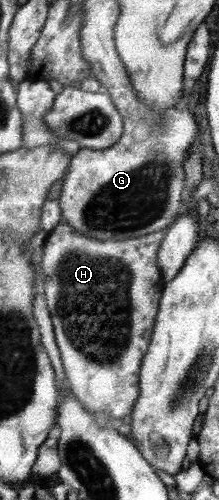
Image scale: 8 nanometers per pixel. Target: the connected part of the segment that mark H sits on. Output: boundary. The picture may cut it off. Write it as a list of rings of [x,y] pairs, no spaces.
[[[64,221],[47,235],[41,258],[41,271],[45,275],[45,302],[53,322],[67,386],[78,404],[91,415],[109,412],[113,418],[129,416],[139,397],[141,359],[151,341],[164,287],[157,266],[157,249],[164,239],[163,235],[165,232],[161,230],[134,239],[95,240],[81,236]]]

